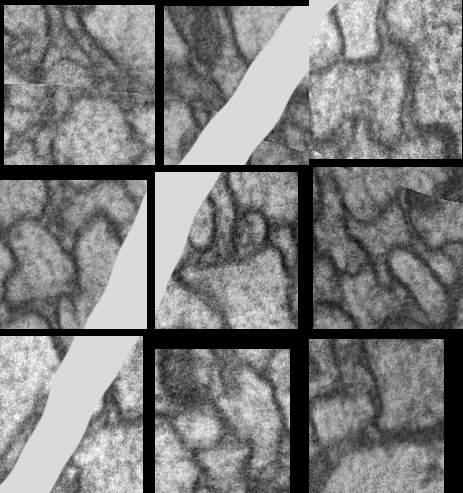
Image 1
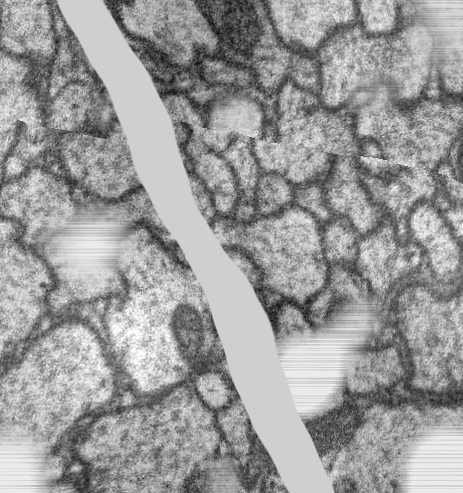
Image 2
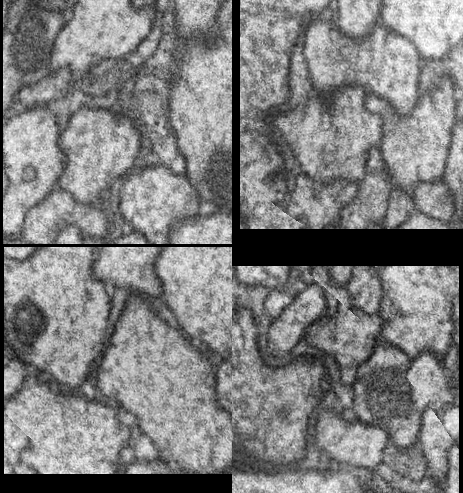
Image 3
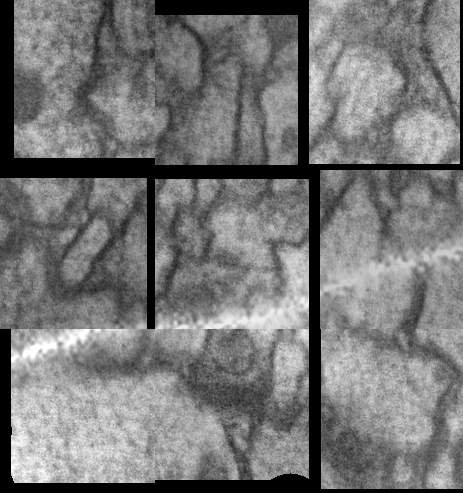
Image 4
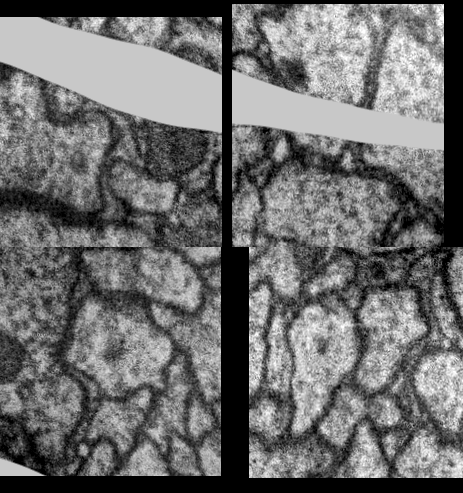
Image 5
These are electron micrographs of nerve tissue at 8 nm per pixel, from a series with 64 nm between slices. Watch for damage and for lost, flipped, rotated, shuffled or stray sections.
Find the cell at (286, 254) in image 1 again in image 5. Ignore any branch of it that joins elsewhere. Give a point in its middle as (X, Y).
(200, 418)

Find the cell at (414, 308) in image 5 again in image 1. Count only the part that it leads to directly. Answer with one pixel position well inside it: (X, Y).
(92, 140)

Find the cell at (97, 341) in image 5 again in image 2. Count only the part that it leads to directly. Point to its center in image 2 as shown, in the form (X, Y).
(414, 137)

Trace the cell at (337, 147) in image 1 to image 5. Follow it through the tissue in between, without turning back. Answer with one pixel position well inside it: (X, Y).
(211, 339)

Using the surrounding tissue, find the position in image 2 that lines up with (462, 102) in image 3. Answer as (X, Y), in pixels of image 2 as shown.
(271, 92)

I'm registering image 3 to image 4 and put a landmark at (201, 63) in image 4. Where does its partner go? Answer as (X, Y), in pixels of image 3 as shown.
(417, 72)

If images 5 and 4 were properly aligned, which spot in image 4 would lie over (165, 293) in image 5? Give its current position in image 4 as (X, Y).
(165, 58)

